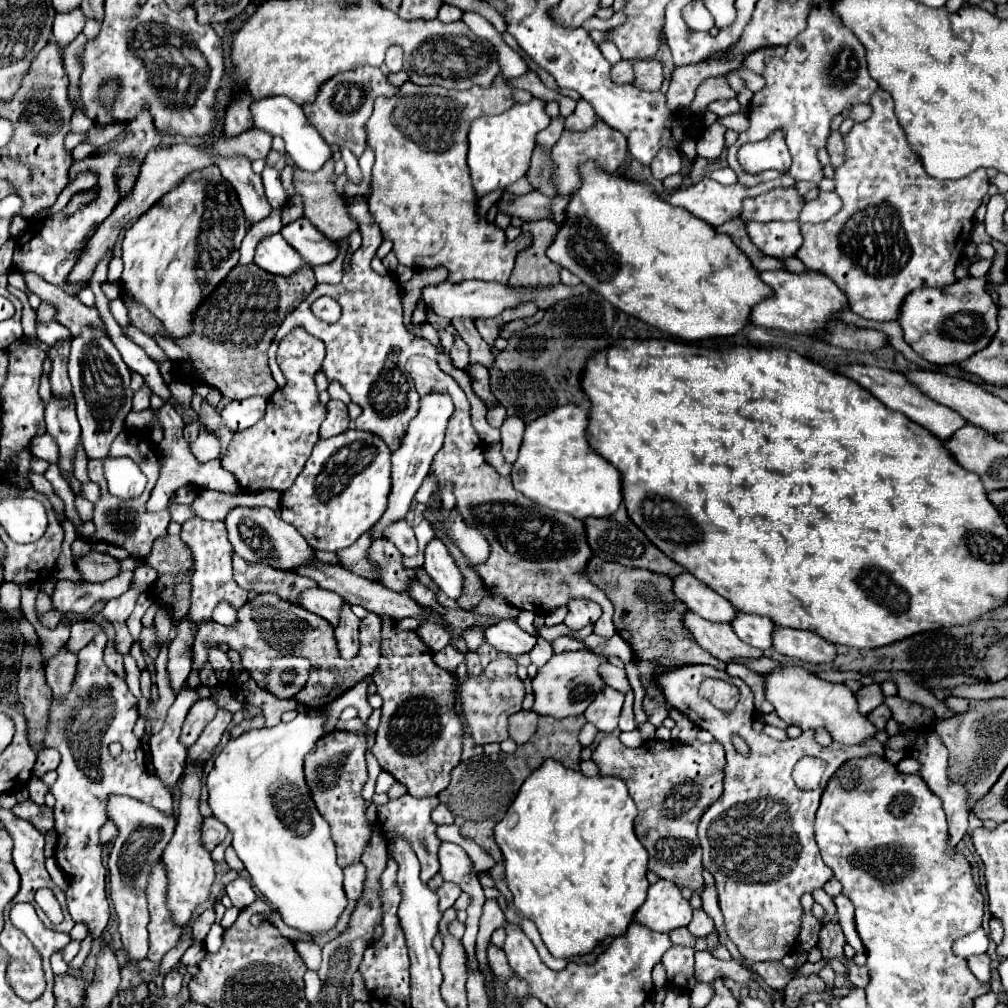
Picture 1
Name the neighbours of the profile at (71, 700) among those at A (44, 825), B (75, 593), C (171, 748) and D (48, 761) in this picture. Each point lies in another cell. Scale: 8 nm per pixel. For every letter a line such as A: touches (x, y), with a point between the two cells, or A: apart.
A: touches (54, 818)
B: apart
C: touches (164, 785)
D: touches (58, 752)

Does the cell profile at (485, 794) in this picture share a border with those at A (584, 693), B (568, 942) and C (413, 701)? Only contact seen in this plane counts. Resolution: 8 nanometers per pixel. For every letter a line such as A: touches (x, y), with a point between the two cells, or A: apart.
A: touches (561, 718)
B: touches (517, 794)
C: touches (450, 778)

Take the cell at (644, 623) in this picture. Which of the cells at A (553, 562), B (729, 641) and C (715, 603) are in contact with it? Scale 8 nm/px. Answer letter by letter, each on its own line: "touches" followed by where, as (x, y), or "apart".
A: touches (603, 591)
B: touches (698, 643)
C: touches (678, 597)

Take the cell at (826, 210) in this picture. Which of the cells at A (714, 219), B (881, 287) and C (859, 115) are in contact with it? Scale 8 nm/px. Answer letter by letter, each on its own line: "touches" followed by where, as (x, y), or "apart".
A: apart
B: touches (832, 215)
C: apart

